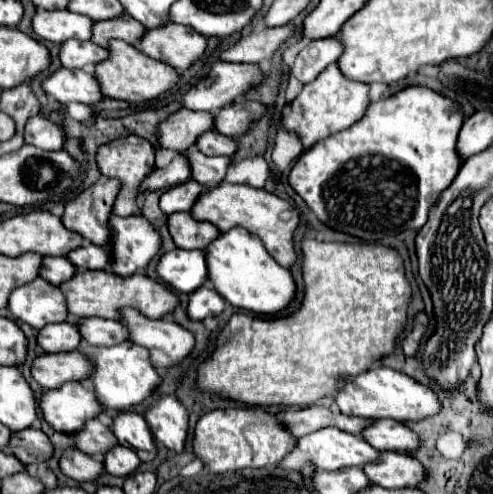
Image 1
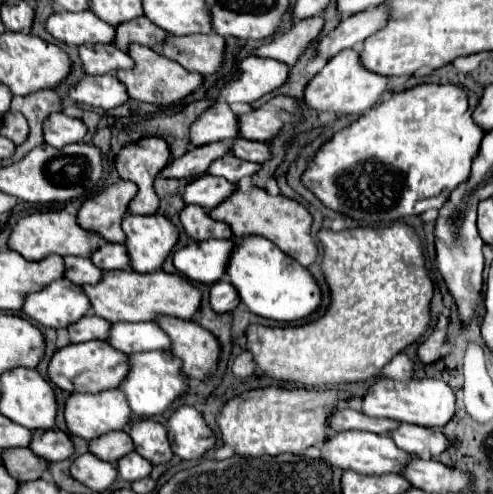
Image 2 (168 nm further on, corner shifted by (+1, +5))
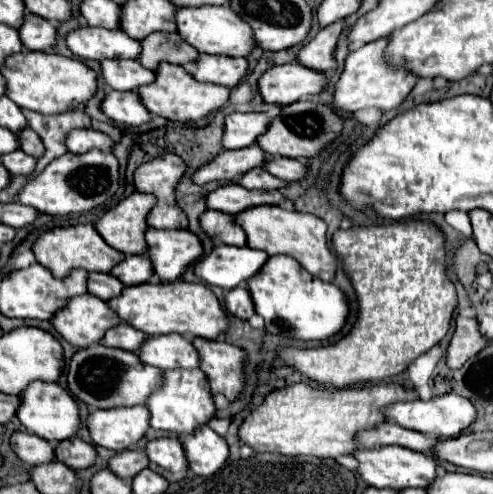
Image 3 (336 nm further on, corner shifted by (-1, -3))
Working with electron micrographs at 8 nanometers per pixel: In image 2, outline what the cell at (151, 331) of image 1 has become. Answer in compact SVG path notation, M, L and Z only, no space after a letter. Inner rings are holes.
M156 316L154 322L168 334L170 352L182 360L182 372L204 380L208 378L218 362L220 346L218 340L194 320Z

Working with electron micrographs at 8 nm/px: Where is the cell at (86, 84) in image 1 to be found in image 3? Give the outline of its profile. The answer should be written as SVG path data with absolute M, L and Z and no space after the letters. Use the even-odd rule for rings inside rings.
M112 90L102 102L104 114L120 126L142 126L152 120L152 114L142 104L138 92Z

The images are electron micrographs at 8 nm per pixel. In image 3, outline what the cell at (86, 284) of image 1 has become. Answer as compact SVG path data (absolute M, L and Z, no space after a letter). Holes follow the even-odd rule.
M146 282L138 286L128 286L124 292L108 302L108 306L118 312L118 316L126 322L132 324L134 328L142 330L148 336L156 334L168 334L168 332L178 332L188 338L210 338L216 340L222 334L226 334L230 320L220 306L218 298L206 284L188 284L188 282Z

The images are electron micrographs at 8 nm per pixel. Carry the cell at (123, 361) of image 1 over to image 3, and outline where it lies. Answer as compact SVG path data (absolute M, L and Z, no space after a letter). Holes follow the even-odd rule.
M194 368L194 370L166 370L162 388L156 390L148 398L146 406L152 414L150 426L154 430L172 432L176 436L194 434L198 428L206 426L216 416L216 406L214 406L214 398L212 398L212 392L210 392L210 384L206 380L206 374L200 368Z

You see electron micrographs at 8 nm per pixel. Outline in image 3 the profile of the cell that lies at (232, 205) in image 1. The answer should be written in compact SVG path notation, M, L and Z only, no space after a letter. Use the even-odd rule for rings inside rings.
M256 206L248 208L236 216L238 224L244 228L248 236L248 246L256 250L264 250L270 256L288 254L296 258L310 274L318 276L324 282L332 282L338 260L326 246L326 222L314 214L302 214L296 210L286 210L280 206Z

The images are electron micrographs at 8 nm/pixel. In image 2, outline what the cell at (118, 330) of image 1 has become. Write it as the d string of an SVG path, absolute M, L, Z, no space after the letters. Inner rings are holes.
M136 322L136 324L112 324L112 332L106 340L112 348L130 354L142 350L168 350L170 340L154 322Z

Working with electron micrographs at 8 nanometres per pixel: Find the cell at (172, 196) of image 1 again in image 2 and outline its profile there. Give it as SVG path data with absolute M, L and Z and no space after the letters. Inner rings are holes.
M204 174L204 176L192 180L190 184L186 184L186 188L182 190L182 200L184 200L184 204L198 204L204 210L212 210L224 198L228 198L234 192L234 188L236 188L236 184L230 184L224 178Z

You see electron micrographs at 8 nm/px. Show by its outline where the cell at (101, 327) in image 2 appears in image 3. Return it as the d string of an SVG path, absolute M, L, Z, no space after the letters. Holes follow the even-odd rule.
M122 324L122 326L116 326L116 328L108 330L102 344L122 348L122 350L130 350L130 352L138 352L138 348L142 348L146 338L148 336L144 332L134 330L130 324Z

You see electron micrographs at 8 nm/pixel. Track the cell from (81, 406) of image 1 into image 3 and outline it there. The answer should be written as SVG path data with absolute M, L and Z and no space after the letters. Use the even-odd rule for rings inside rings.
M146 406L94 410L88 416L88 430L94 444L122 452L146 436L148 420L150 412L146 412Z

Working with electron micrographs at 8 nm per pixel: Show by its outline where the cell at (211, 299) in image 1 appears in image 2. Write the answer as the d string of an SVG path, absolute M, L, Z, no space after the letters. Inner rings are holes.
M222 278L222 280L218 280L218 282L214 282L214 284L210 286L208 302L210 302L210 308L212 308L214 312L222 314L222 312L234 310L240 300L238 300L238 294L236 294L236 290L232 288L232 284L228 284L228 280Z

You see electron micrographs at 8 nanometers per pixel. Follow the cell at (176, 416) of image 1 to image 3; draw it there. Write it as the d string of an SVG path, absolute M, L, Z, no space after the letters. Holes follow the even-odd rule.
M202 426L198 432L188 434L182 444L190 462L190 470L198 476L212 476L224 466L230 456L226 440L208 426Z

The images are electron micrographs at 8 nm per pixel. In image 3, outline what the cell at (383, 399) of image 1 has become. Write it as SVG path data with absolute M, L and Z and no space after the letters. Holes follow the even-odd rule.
M444 394L444 396L436 396L428 402L414 400L414 402L392 404L390 408L386 408L386 418L394 420L396 424L400 424L404 428L422 432L422 434L430 434L430 436L436 436L436 438L454 438L474 424L476 408L472 406L470 400L466 400L458 394Z

